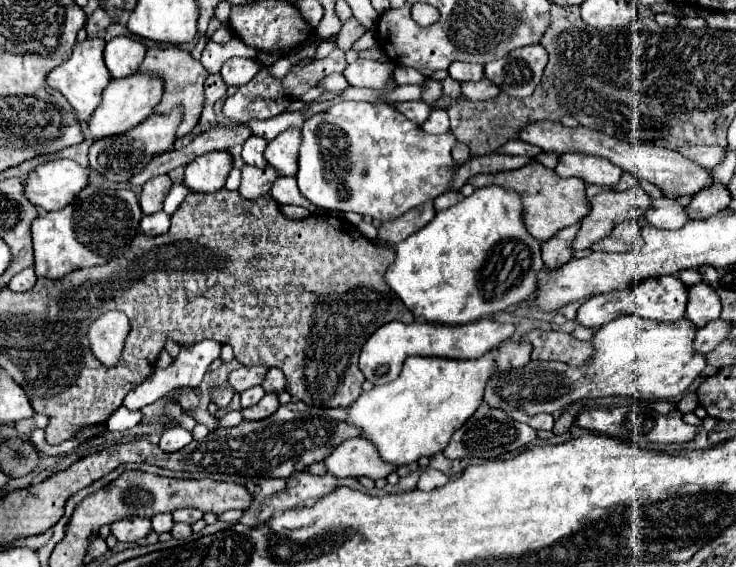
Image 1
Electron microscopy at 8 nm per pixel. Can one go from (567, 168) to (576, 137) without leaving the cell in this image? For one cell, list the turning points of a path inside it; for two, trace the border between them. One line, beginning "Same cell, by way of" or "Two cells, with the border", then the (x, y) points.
Two cells, with the border (559, 155), (580, 153), (587, 154), (588, 156), (597, 156), (598, 158), (609, 160), (623, 171)

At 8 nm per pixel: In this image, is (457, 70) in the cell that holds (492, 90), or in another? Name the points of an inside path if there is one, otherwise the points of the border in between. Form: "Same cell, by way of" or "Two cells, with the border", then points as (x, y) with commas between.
Two cells, with the border (461, 83), (469, 81), (477, 82), (478, 80), (482, 80), (482, 78), (485, 77)

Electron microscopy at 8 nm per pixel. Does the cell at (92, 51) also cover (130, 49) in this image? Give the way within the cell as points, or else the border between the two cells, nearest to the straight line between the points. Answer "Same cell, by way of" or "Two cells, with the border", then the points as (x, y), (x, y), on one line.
Two cells, with the border (107, 43), (103, 53), (103, 57), (104, 62), (106, 63), (106, 68), (108, 68), (109, 73), (111, 74), (111, 79)

